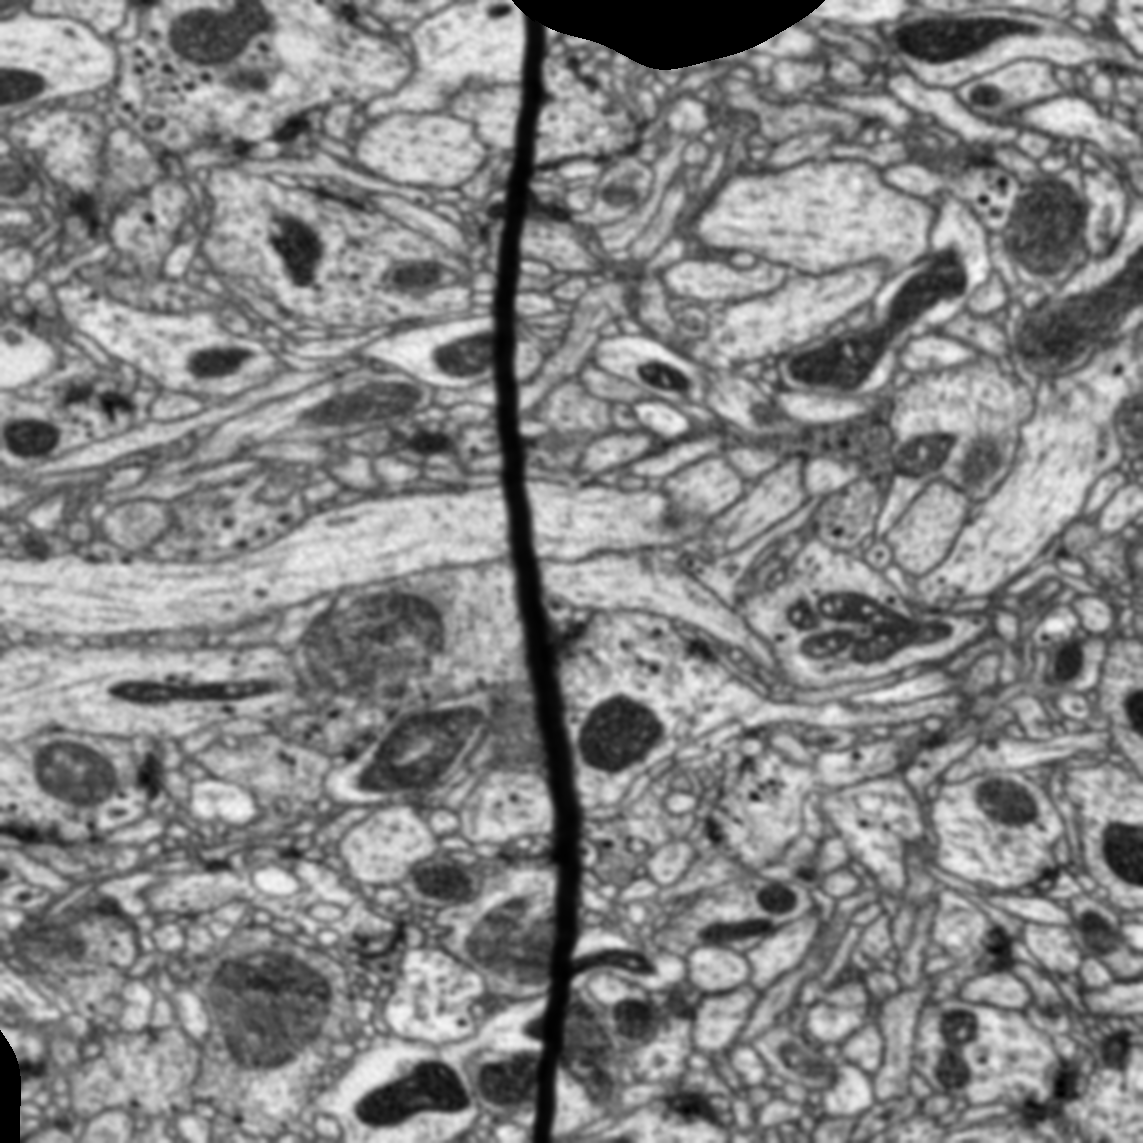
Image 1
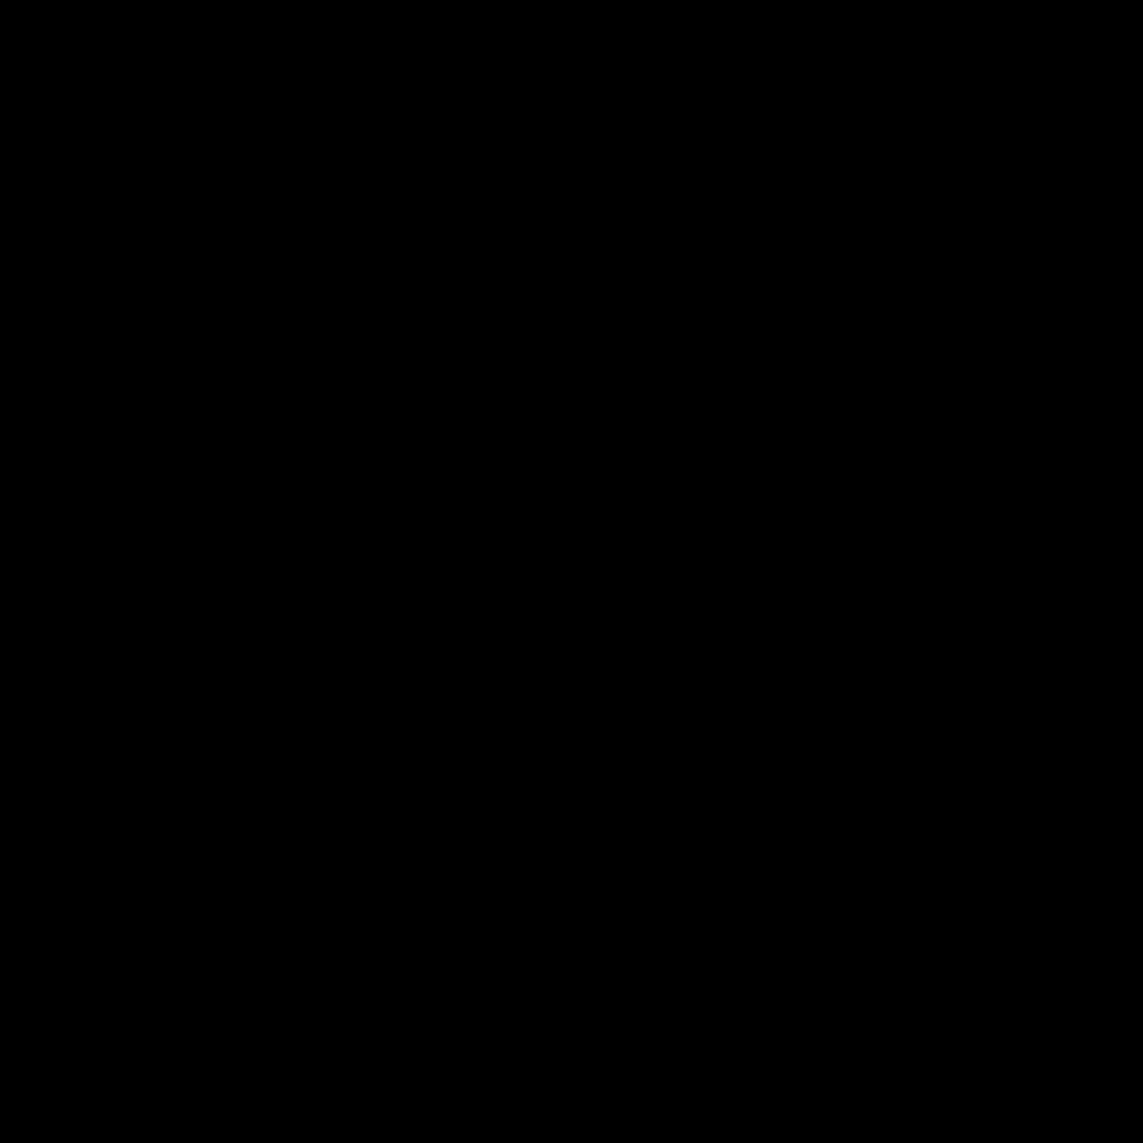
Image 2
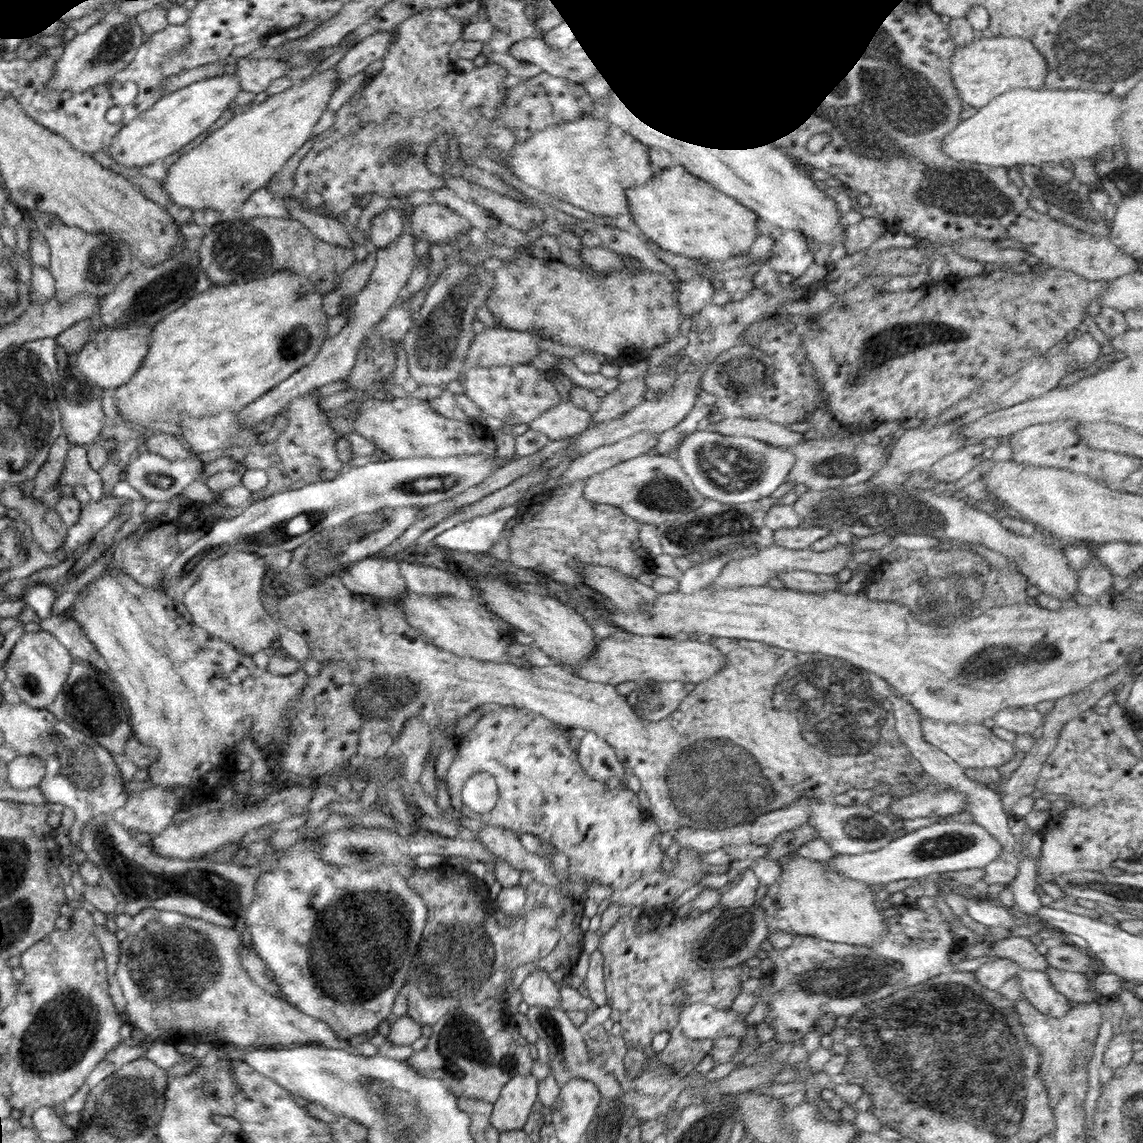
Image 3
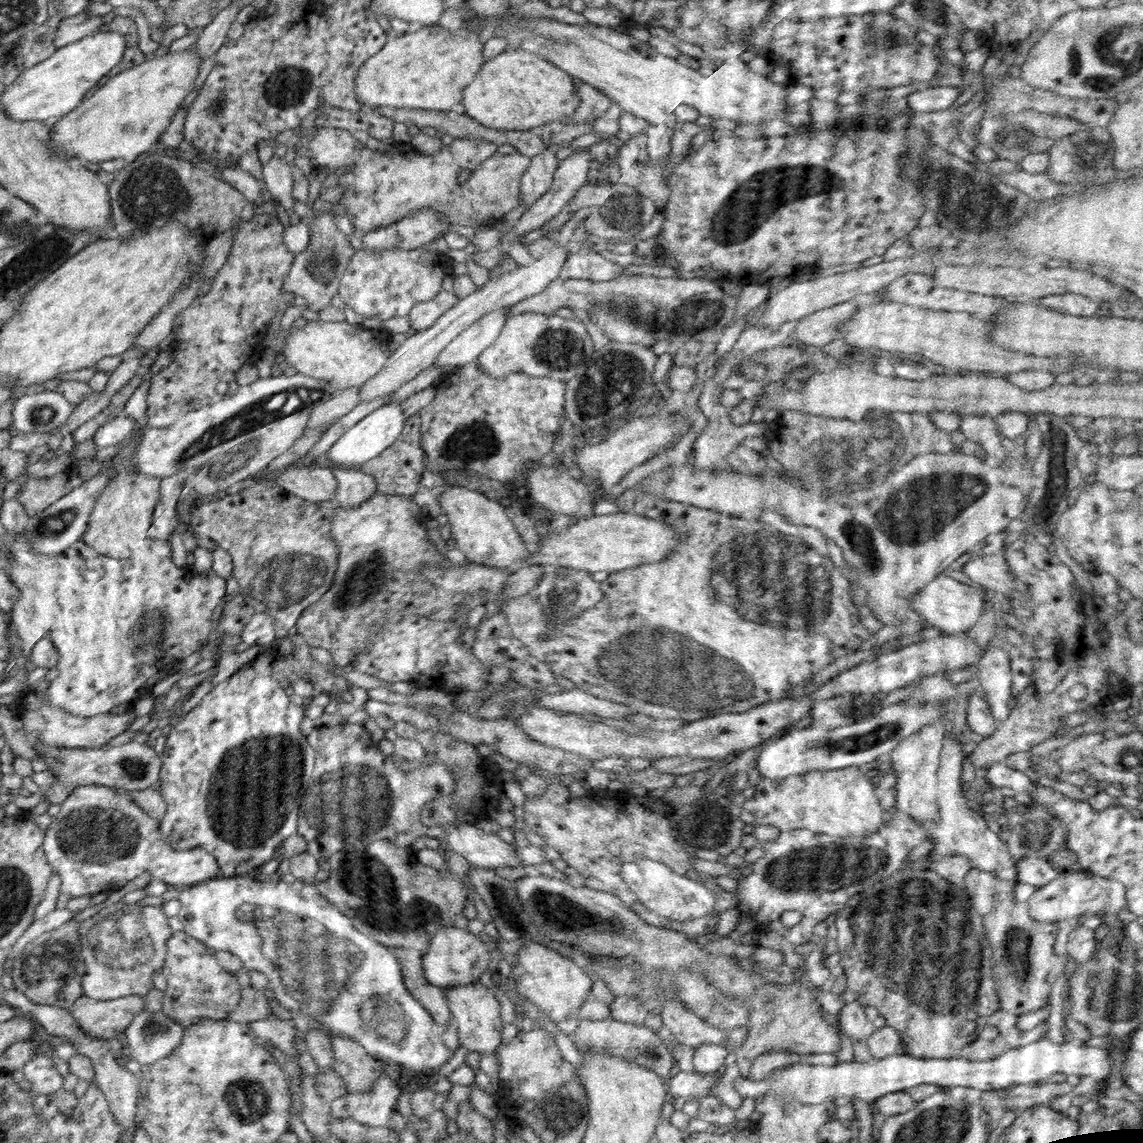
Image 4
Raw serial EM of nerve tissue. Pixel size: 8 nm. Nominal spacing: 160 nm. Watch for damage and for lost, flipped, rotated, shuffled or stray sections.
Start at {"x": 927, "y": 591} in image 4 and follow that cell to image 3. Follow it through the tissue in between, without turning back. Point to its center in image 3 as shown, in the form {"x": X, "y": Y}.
{"x": 972, "y": 746}

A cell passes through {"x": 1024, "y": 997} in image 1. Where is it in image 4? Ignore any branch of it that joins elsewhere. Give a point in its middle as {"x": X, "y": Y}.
{"x": 103, "y": 1020}

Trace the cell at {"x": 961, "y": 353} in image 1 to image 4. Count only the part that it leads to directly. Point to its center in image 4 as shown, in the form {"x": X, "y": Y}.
{"x": 37, "y": 413}

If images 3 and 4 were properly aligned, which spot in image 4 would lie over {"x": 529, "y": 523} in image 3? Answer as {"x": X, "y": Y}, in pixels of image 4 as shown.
{"x": 439, "y": 397}

